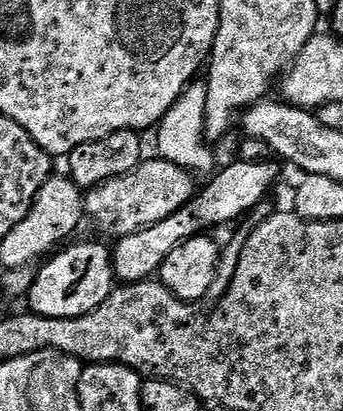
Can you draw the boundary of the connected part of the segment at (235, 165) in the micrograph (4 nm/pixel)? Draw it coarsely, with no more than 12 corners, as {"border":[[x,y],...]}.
{"border":[[233,160],[184,208],[121,237],[115,279],[147,281],[184,240],[267,201],[279,163]]}

